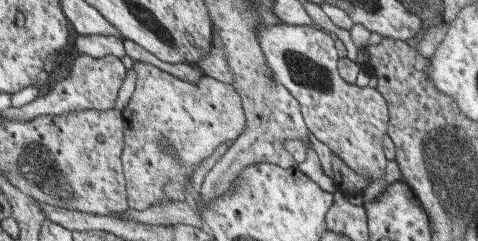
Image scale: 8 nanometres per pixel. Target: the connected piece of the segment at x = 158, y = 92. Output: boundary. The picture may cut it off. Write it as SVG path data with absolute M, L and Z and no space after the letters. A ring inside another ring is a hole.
M133 61L132 70L136 72L136 86L128 107L121 112L126 122L121 161L126 179L126 200L129 209L144 211L170 203L166 198L167 182L178 182L185 192L185 186L189 183L192 185L194 169L205 158L213 156L218 146L227 140L236 141L247 132L248 117L245 115L241 96L230 83L211 77L202 77L196 84L184 82L172 74L158 70L156 66L139 61ZM160 139L168 143L172 152L160 148Z

